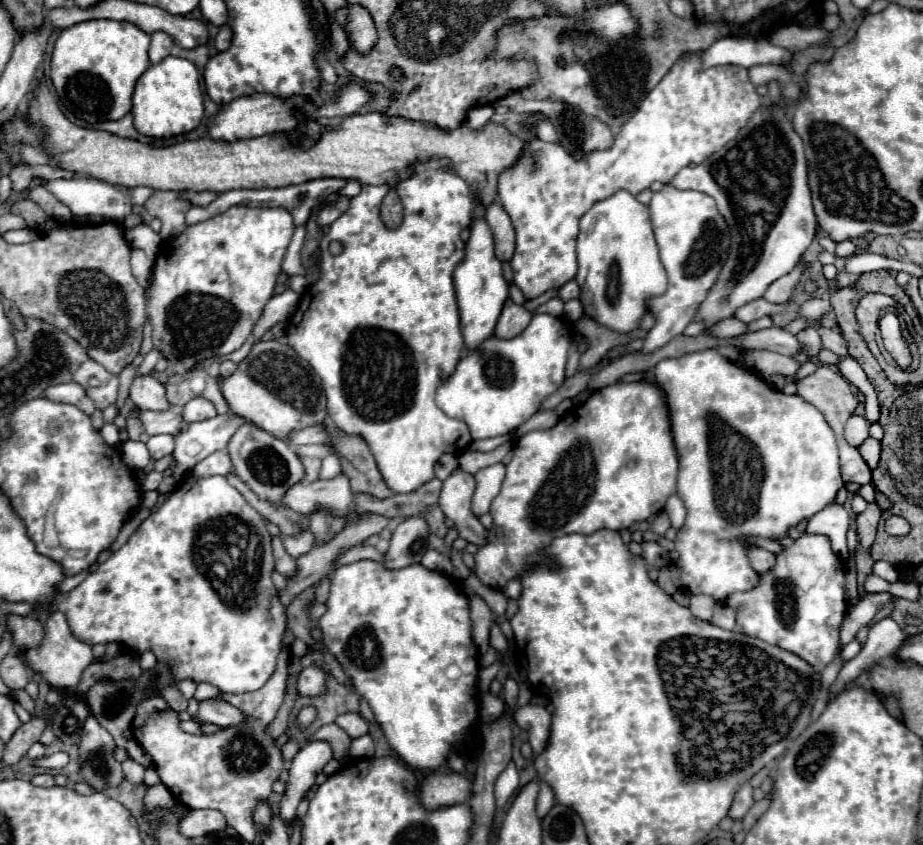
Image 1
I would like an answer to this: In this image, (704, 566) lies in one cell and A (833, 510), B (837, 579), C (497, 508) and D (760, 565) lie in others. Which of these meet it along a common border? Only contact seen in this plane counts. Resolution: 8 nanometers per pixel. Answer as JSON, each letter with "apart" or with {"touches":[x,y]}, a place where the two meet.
{"A":{"touches":[820,509]},"B":{"touches":[744,590]},"C":{"touches":[671,433]},"D":{"touches":[748,560]}}

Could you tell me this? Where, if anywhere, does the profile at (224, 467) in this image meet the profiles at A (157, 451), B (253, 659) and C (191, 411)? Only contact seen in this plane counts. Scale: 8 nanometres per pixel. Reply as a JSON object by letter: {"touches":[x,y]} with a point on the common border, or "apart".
{"A":"apart","B":{"touches":[208,476]},"C":"apart"}

